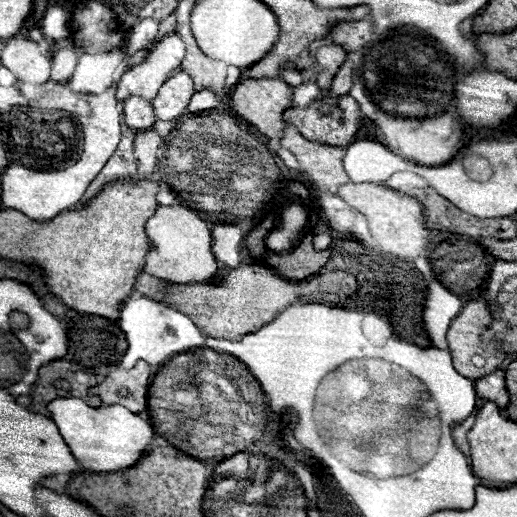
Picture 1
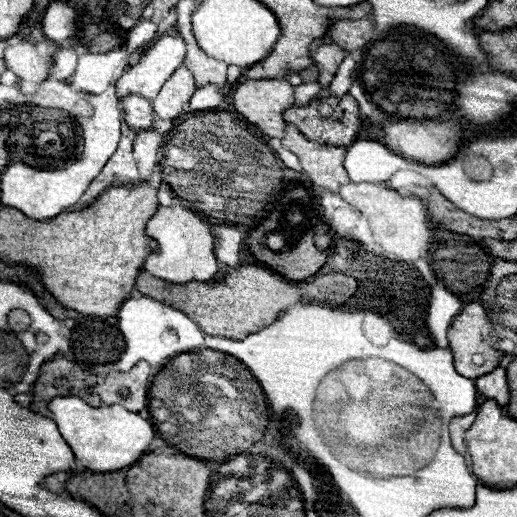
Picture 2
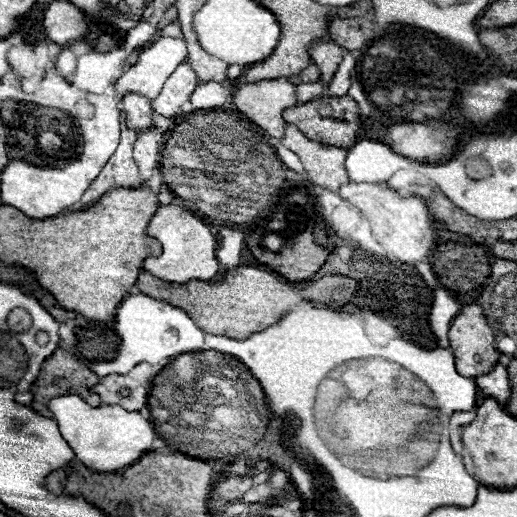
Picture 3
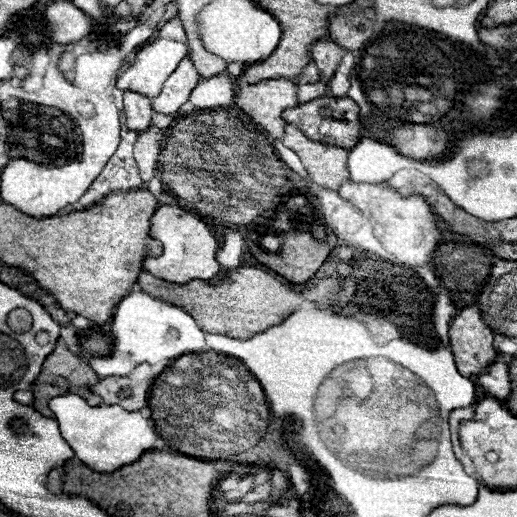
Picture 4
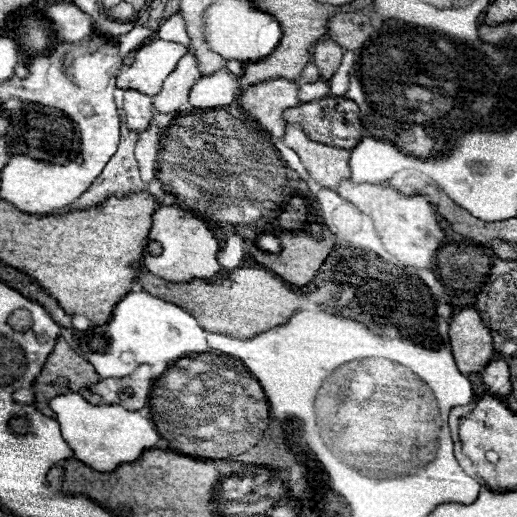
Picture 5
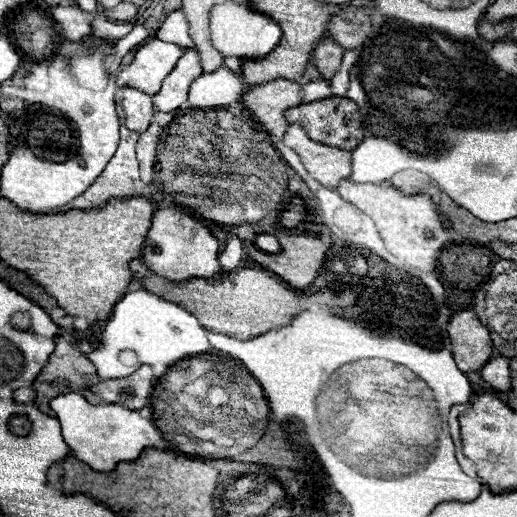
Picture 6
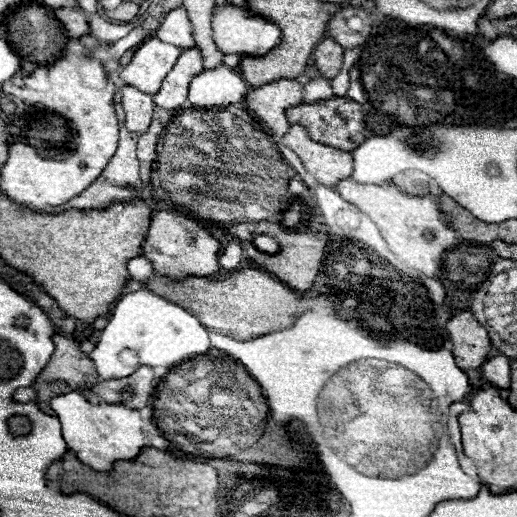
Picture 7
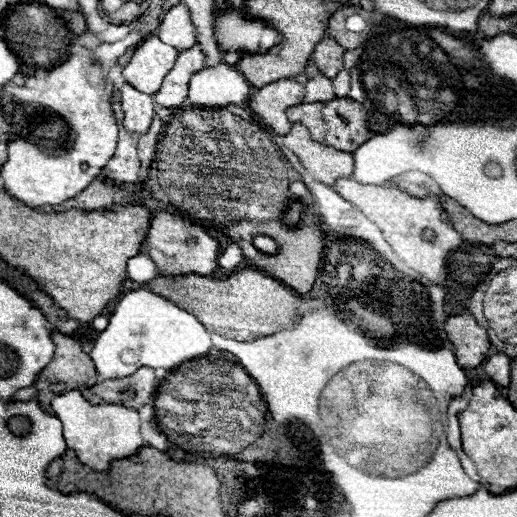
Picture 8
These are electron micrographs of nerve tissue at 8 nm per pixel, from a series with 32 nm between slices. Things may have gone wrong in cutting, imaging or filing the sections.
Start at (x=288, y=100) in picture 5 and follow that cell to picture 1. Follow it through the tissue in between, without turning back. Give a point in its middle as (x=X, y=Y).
(x=262, y=102)

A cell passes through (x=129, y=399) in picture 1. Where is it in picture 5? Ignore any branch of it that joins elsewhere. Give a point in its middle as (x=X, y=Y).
(x=133, y=392)

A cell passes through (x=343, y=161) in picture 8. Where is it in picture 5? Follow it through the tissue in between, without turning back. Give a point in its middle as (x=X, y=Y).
(x=329, y=166)

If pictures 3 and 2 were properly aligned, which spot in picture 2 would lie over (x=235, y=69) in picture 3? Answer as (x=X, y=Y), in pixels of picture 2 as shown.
(x=235, y=69)

